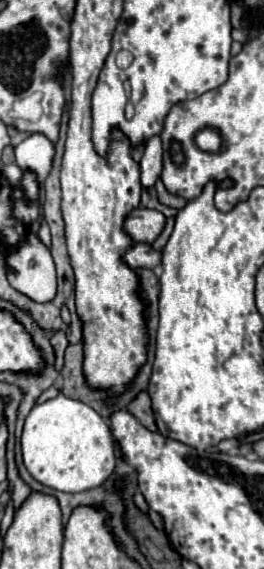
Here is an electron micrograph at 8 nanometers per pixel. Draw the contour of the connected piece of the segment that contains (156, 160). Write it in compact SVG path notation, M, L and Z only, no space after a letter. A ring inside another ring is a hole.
M152 137L146 143L146 151L140 161L140 181L142 187L148 191L154 187L154 183L160 179L162 173L162 143L160 137Z

